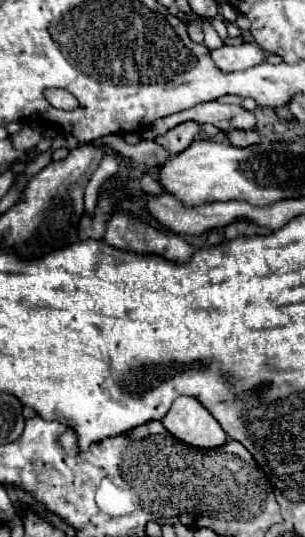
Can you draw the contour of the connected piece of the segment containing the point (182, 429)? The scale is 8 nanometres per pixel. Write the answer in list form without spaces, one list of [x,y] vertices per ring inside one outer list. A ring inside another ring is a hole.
[[[179,397],[163,417],[163,427],[179,441],[199,449],[215,449],[227,443],[221,425],[193,397]]]

